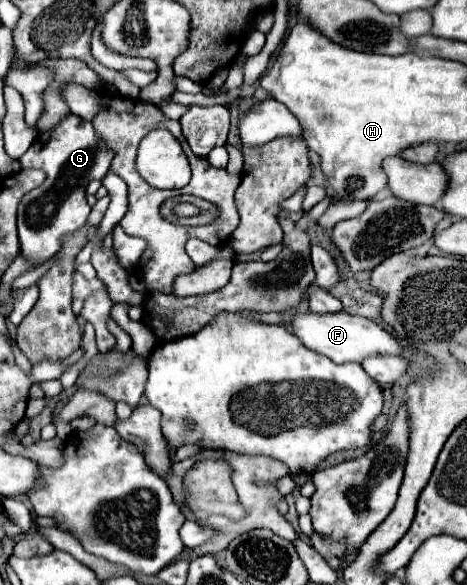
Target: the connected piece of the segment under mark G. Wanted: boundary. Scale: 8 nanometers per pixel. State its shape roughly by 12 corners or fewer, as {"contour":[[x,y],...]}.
{"contour":[[69,113],[19,161],[45,183],[17,209],[37,265],[87,225],[85,189],[113,161],[91,121]]}

